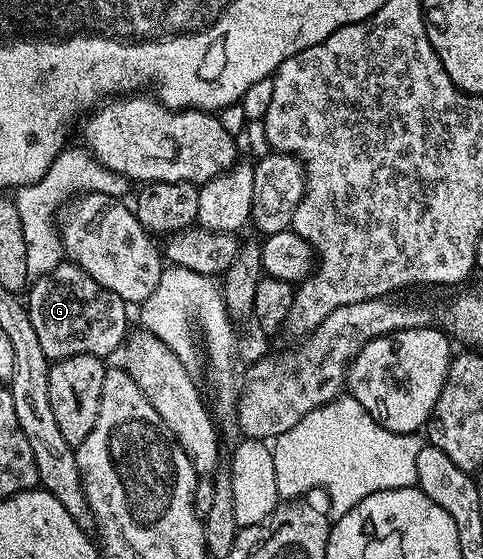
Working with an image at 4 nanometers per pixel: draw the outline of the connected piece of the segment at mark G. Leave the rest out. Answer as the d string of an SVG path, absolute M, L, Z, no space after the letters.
M68 259L61 261L54 271L39 274L31 282L26 304L30 323L49 362L61 361L70 355L111 358L111 353L125 344L130 333L129 306L124 300L114 295L114 291L102 287L102 283L90 279L82 267L73 265Z

